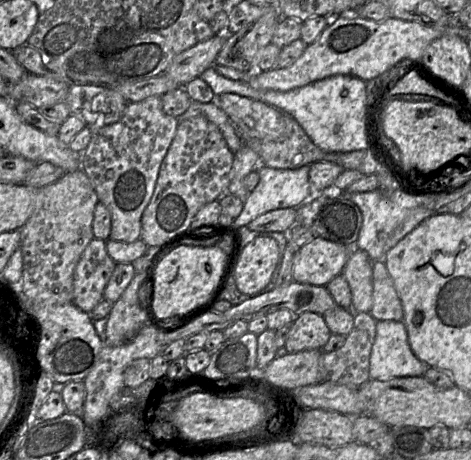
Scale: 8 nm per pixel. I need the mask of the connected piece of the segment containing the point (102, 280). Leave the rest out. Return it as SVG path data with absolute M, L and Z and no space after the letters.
M94 238L85 248L73 275L73 304L89 313L103 298L104 289L116 267L106 249L106 241Z

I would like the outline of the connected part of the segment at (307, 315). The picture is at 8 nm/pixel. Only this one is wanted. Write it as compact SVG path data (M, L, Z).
M304 312L302 314L299 314L299 315L296 315L295 316L293 322L291 323L291 329L289 331L289 334L288 334L288 337L287 337L287 340L286 340L286 343L285 343L285 346L284 346L284 349L283 349L283 351L280 351L279 350L279 353L280 352L296 353L296 352L300 352L300 351L303 351L303 350L322 349L323 346L327 343L327 341L330 338L330 336L331 336L331 331L329 330L326 322L325 322L325 319L324 319L323 315L318 314L318 313L315 313L315 312Z

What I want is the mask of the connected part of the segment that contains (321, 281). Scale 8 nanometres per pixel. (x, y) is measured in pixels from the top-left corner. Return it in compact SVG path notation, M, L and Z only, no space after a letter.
M315 237L294 256L294 281L326 287L334 277L343 272L354 248Z

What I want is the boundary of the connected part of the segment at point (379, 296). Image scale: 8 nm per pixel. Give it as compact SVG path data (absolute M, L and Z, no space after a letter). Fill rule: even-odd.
M383 260L373 261L373 304L370 314L376 321L403 321L404 318L401 300Z

